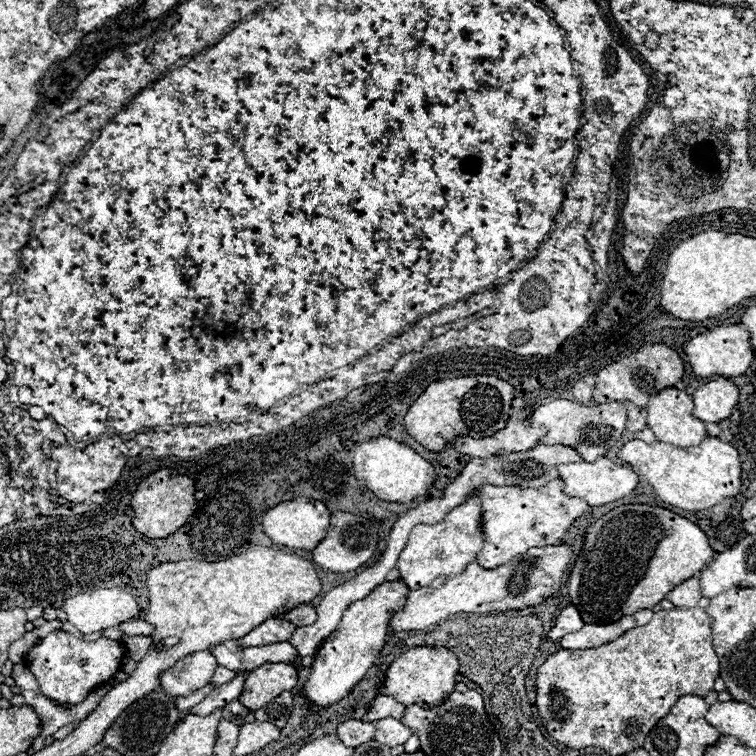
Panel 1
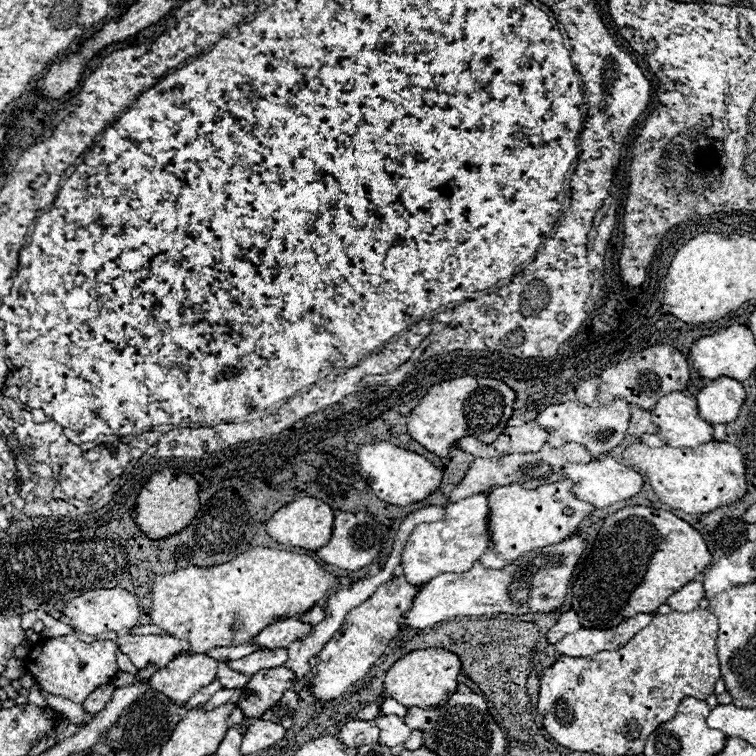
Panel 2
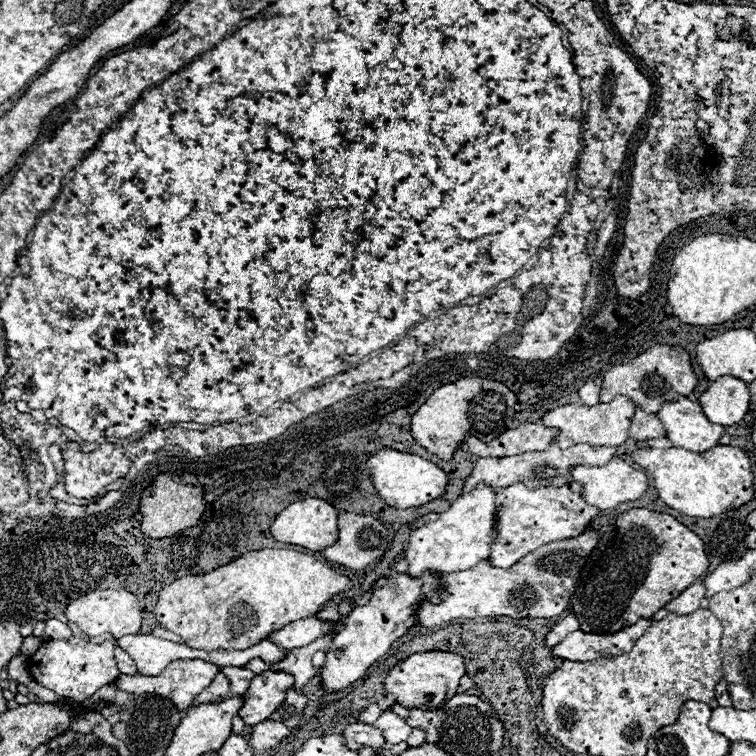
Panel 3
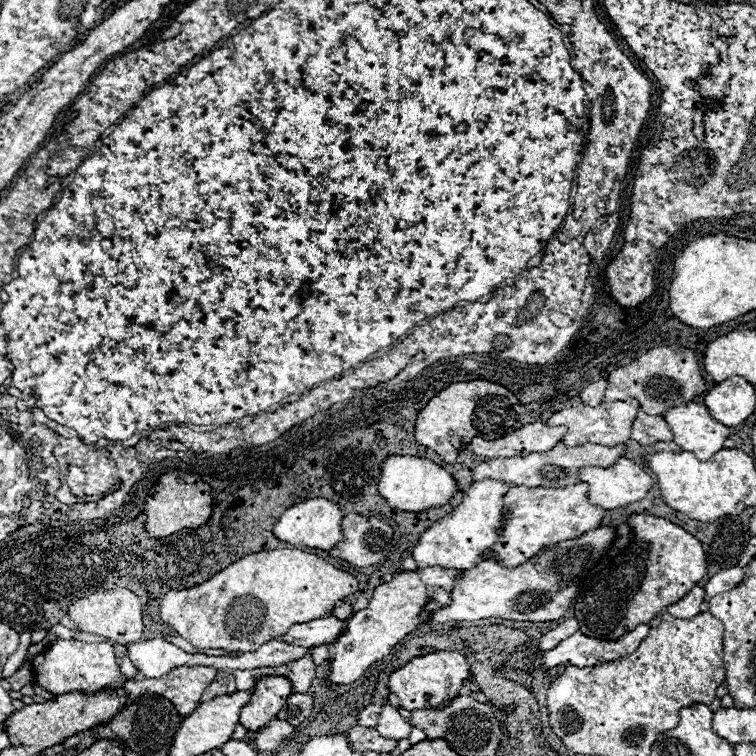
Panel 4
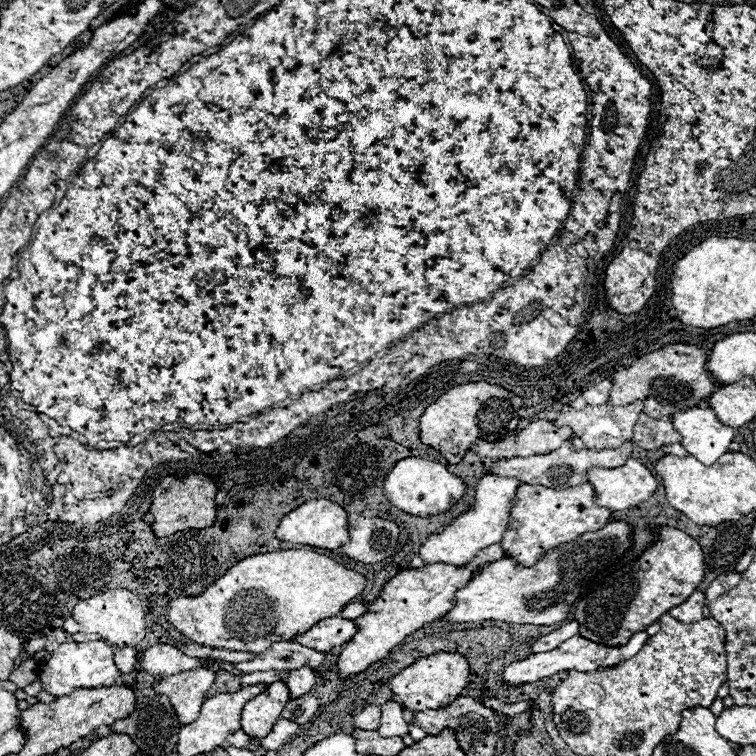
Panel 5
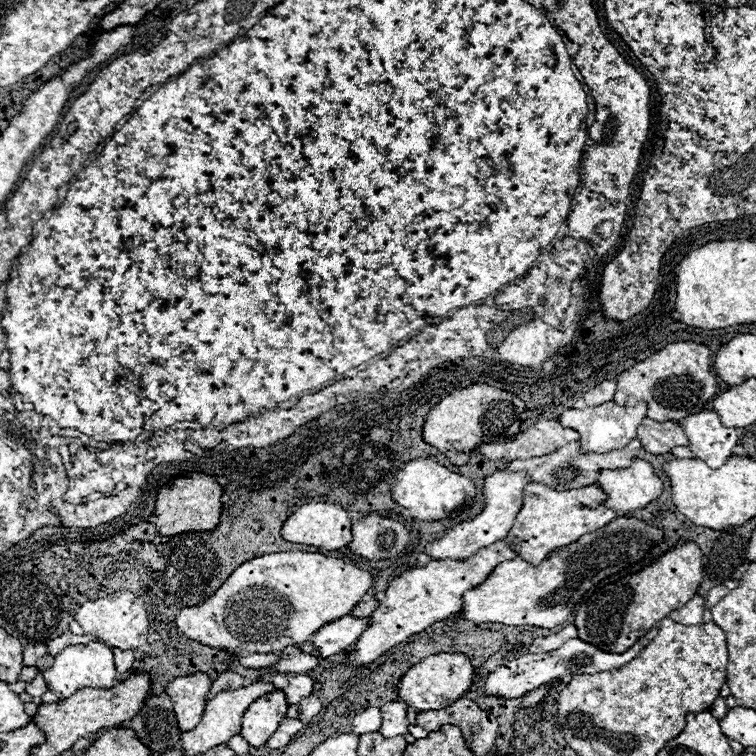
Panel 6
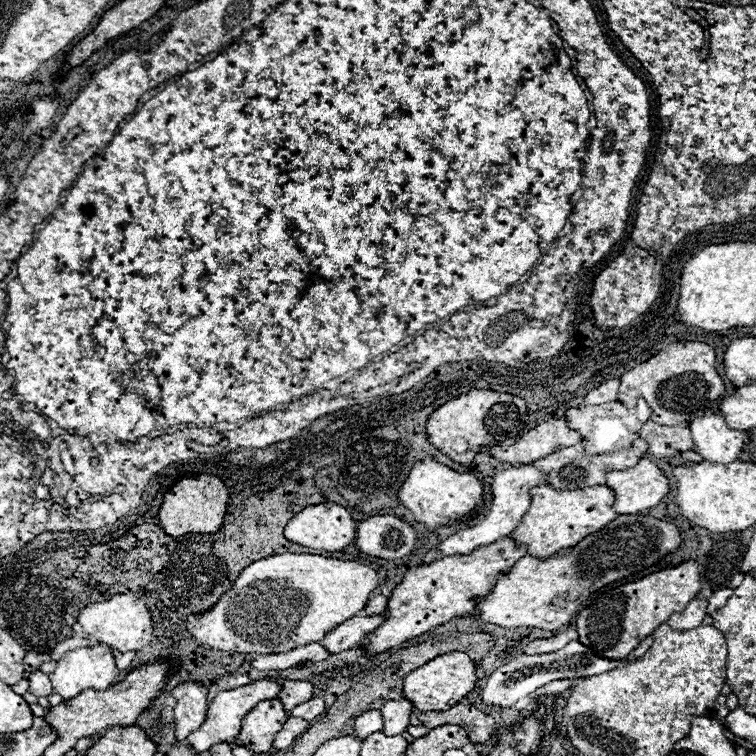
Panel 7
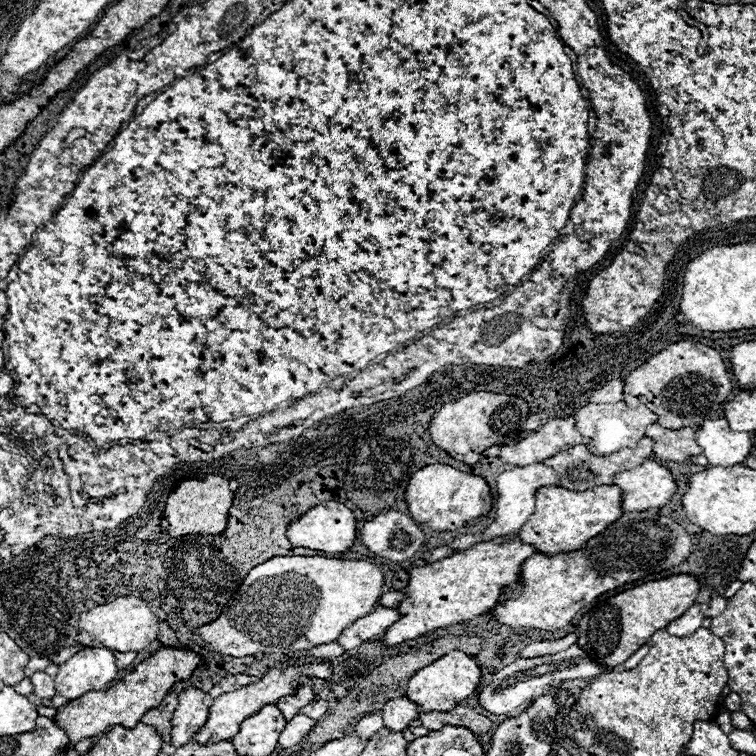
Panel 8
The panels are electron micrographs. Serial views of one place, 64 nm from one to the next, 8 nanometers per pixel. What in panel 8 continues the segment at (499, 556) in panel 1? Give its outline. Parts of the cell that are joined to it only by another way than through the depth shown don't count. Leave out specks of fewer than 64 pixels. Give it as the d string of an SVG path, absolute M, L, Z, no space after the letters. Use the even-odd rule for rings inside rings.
M544 486L536 494L534 514L530 514L526 526L522 526L518 536L522 542L532 544L540 554L546 556L578 550L584 546L586 540L594 538L622 516L620 502L622 502L622 494L618 492L618 486L596 486L588 490L588 496L583 496L583 491Z

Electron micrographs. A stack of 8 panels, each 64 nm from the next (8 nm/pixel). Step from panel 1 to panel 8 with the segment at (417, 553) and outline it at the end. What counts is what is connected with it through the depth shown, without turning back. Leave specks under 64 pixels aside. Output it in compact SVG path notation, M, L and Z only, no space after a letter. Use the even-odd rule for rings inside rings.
M530 464L530 466L516 466L508 472L502 472L496 478L496 504L494 504L494 518L492 522L476 534L460 534L456 536L448 546L454 548L456 552L468 550L474 544L480 542L490 542L498 536L506 536L512 534L516 530L520 530L524 526L524 522L528 520L528 516L534 512L534 498L536 498L536 490L542 486L556 486L556 474L552 468L542 466L542 464Z

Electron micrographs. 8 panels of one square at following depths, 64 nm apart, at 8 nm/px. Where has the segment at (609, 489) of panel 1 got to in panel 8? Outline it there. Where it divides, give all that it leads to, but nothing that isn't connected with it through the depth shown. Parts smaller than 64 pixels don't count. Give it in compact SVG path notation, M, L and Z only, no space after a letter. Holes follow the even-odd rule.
M646 460L638 468L614 474L614 484L622 492L622 512L662 508L676 492L670 470L654 460Z

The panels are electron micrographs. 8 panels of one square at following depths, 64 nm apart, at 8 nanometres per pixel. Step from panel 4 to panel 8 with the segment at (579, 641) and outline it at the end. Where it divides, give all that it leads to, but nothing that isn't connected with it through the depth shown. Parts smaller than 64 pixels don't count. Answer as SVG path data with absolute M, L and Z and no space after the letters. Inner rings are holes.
M578 644L570 646L568 650L562 650L558 654L550 654L550 656L538 656L538 658L518 658L516 662L504 666L502 670L498 670L492 680L488 682L488 686L480 692L480 706L492 714L508 714L512 712L516 706L522 704L522 700L526 698L538 698L540 694L544 694L546 686L560 682L560 680L576 680L576 678L596 678L598 674L606 672L606 666L598 666L596 662L592 662L586 654L586 650L582 650Z

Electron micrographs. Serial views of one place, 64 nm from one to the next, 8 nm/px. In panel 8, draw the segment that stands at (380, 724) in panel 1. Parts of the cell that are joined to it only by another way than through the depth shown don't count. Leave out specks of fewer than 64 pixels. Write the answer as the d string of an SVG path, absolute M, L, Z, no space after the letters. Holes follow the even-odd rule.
M400 696L400 698L394 698L390 702L384 704L382 708L382 720L384 720L384 726L388 730L404 730L410 726L410 722L414 718L418 718L420 714L420 706L416 706L414 702L410 702L408 698Z

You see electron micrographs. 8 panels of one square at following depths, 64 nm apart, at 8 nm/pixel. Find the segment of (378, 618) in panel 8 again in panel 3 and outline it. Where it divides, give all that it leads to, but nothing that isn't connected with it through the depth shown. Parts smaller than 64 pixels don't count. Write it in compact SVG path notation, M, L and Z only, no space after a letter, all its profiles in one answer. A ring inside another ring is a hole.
M304 618L298 622L286 624L282 630L272 632L268 638L270 642L278 642L278 646L306 646L312 640L316 640L320 634L324 634L330 628L332 622L320 622L318 618Z

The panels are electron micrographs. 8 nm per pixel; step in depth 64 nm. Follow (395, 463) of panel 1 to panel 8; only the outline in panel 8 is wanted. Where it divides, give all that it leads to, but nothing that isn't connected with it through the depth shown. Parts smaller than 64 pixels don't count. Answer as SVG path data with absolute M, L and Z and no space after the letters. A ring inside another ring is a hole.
M428 464L416 470L404 492L410 516L418 524L426 524L432 530L456 530L470 522L476 522L480 516L486 516L492 510L490 488L484 478L460 472L448 464Z

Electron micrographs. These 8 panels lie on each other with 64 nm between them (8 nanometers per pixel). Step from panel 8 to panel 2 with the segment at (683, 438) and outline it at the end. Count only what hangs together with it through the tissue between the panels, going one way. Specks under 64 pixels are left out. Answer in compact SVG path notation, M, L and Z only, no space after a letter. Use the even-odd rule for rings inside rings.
M630 406L632 408L632 416L630 416L630 426L628 426L628 434L640 436L646 432L656 432L654 424L652 424L652 416L648 410L642 410L638 406Z

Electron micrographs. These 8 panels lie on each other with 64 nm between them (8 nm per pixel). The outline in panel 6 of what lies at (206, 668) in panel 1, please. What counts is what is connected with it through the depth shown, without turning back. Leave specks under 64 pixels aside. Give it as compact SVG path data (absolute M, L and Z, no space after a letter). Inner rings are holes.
M194 672L190 676L176 676L164 688L164 692L170 694L174 702L174 714L176 714L180 732L192 730L200 722L210 686L212 686L212 680L208 674Z

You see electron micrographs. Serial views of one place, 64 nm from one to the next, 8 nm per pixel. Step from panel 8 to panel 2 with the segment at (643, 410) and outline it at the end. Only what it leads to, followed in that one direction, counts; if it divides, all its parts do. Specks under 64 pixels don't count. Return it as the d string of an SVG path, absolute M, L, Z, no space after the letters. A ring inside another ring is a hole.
M616 398L610 404L592 404L592 406L586 406L582 402L560 402L554 406L546 406L536 416L536 422L542 428L550 430L550 438L548 438L550 446L576 442L586 446L586 450L592 456L598 456L602 452L610 452L612 448L616 448L626 436L628 420L630 420L630 406L626 400L620 400L620 398Z

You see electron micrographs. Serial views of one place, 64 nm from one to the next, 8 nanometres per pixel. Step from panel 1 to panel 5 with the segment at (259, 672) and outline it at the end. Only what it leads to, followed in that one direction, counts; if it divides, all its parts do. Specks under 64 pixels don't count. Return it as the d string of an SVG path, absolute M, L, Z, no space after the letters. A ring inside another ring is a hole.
M272 682L266 686L264 694L252 698L242 710L242 730L250 738L264 738L274 722L280 718L282 708L290 700L290 690L284 682Z

